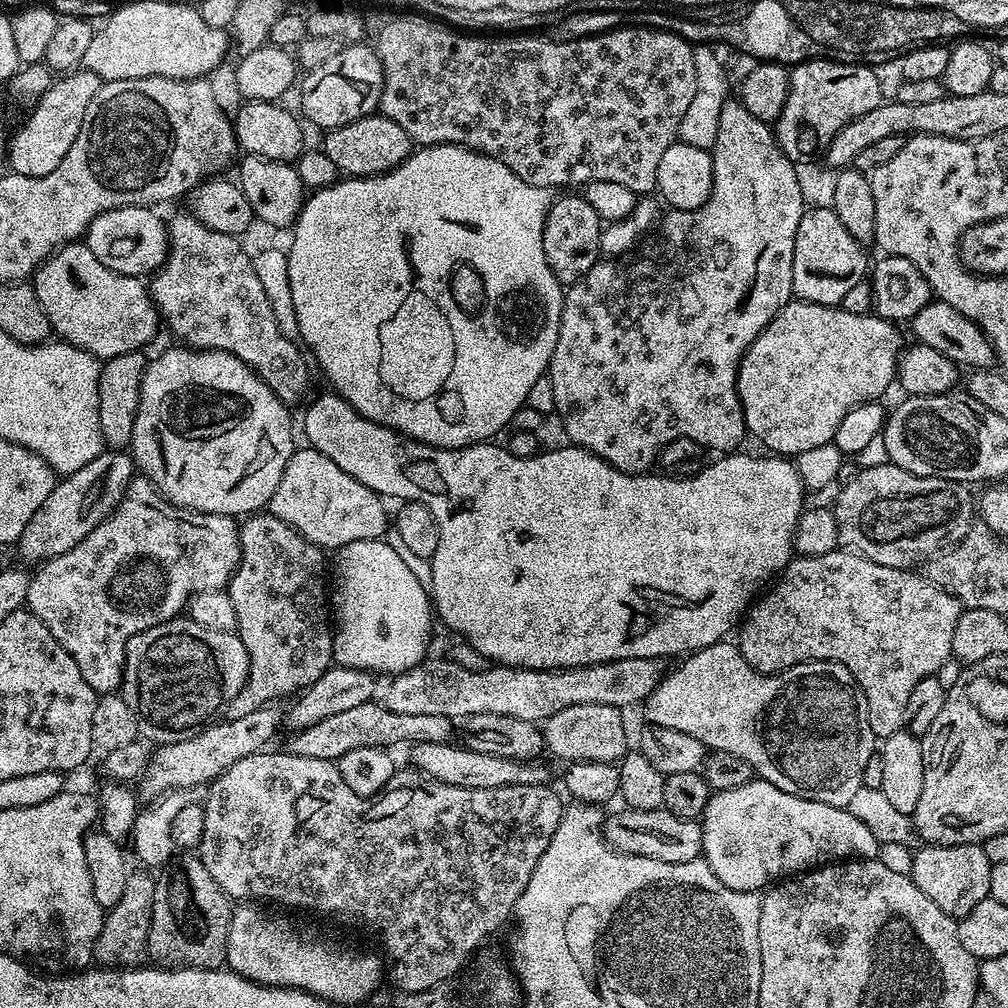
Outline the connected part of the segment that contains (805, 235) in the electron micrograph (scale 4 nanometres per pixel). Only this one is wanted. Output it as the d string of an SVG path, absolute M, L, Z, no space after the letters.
M809 207L802 222L798 222L798 234L794 238L793 297L808 304L839 306L847 292L869 275L870 259L864 248L865 245L855 240L846 226L842 226L842 218L838 218L833 208Z

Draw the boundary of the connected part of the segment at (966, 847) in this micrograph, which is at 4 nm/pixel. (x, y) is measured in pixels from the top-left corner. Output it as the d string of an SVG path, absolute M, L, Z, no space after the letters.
M924 844L911 854L912 869L910 875L914 886L934 902L947 916L959 918L970 914L978 902L989 899L991 862L986 858L983 847L978 844L959 844L942 846Z

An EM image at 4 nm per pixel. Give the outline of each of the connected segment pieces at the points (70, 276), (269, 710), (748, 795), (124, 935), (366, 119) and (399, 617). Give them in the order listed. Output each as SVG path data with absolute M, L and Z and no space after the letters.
M61 243L36 267L30 283L38 302L42 302L53 333L63 343L73 344L101 362L118 354L147 349L156 331L162 328L149 285L141 277L118 274L102 266L102 262L90 254L87 243Z
M273 702L251 711L242 718L224 718L204 728L197 736L177 744L161 744L151 753L148 768L144 771L142 785L155 798L169 790L207 786L217 780L238 758L246 758L255 752L265 751L276 736L276 731L284 724L285 709Z
M754 778L734 790L713 791L702 817L702 860L730 890L756 894L801 872L849 857L875 860L882 843L847 808L814 802Z
M129 871L122 898L112 908L107 909L102 930L94 942L93 961L105 968L139 968L148 960L148 935L152 903L156 889L156 876L151 871Z
M383 114L363 116L361 120L355 120L341 128L329 128L323 133L323 136L322 151L330 158L330 162L334 162L337 173L348 178L377 176L383 172L389 172L390 169L398 167L414 151L412 139L406 134L406 130L402 130L402 126L398 126L398 122L394 122Z
M363 539L337 549L332 593L332 659L341 668L366 670L373 674L397 674L418 666L429 655L428 639L432 636L434 605L425 581L416 576L411 565L398 557L398 552L385 539Z

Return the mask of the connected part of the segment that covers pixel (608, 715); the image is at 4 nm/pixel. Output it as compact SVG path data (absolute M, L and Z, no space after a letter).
M597 702L586 705L566 706L558 713L543 721L544 746L563 762L606 762L617 763L629 751L628 736L624 733L624 715L614 705L599 705Z

